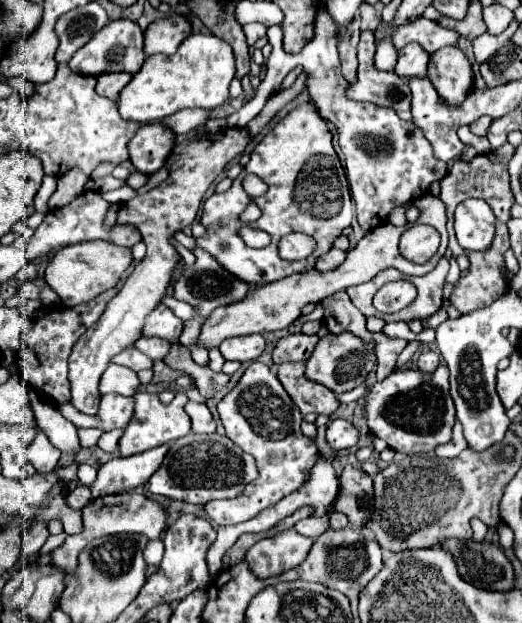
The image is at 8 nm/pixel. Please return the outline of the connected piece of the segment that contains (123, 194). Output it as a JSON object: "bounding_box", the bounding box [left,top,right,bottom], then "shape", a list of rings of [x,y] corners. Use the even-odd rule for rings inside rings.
{"bounding_box":[101,185,137,203],"shape":[[[123,185],[123,187],[117,187],[117,189],[113,189],[113,191],[105,191],[105,193],[101,193],[101,195],[103,195],[103,199],[107,199],[109,203],[123,203],[123,201],[135,197],[137,193],[135,193],[131,187]]]}

